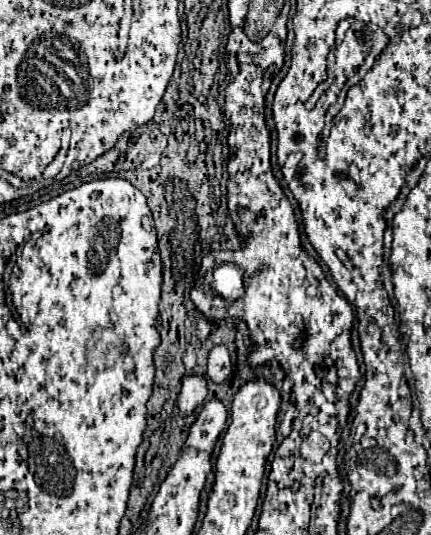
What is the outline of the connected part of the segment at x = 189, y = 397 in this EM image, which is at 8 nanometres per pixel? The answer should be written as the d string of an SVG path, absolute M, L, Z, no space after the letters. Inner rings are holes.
M185 376L183 378L183 388L179 392L179 398L177 398L177 406L179 406L179 412L183 416L189 416L195 412L195 408L199 404L203 404L207 396L207 378L205 376Z

